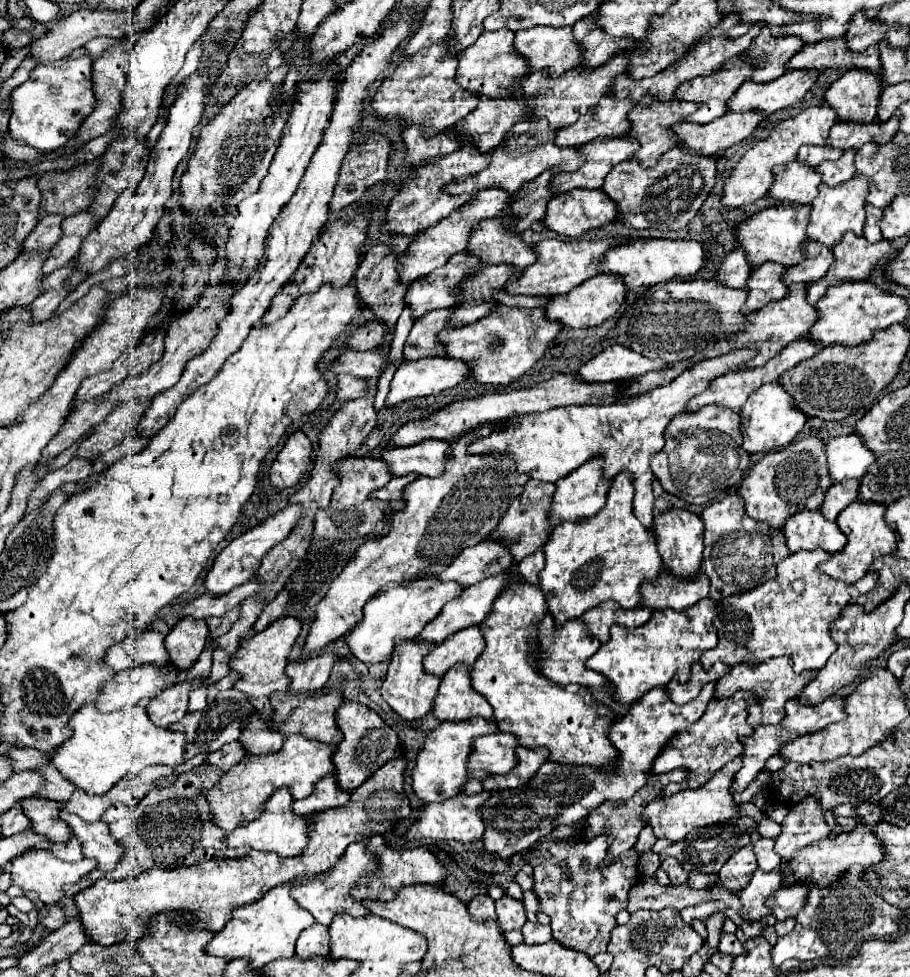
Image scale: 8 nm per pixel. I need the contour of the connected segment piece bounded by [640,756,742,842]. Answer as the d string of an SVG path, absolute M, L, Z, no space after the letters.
M738 756L736 760L728 762L728 766L722 766L704 786L700 786L696 790L682 790L668 798L656 798L654 802L650 802L644 808L640 818L644 820L644 824L652 826L656 838L668 838L672 842L684 840L686 834L694 828L704 828L710 824L718 824L718 822L736 818L738 806L732 802L732 794L728 794L728 786L732 784L732 774L736 774L736 768L740 768L740 760L742 758Z

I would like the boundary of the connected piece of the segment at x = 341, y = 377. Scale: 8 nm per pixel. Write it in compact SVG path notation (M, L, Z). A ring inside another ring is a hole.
M338 374L338 384L336 384L336 400L338 402L348 402L354 398L364 396L364 380L352 378L350 374Z

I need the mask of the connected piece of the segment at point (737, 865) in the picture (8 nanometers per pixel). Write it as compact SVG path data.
M752 842L744 848L740 848L736 854L732 854L726 864L720 868L718 878L720 882L732 890L732 892L740 892L744 886L748 886L752 872L756 870L756 856L752 850Z

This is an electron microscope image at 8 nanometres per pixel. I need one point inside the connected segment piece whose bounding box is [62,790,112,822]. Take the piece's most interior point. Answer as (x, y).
(90, 808)

